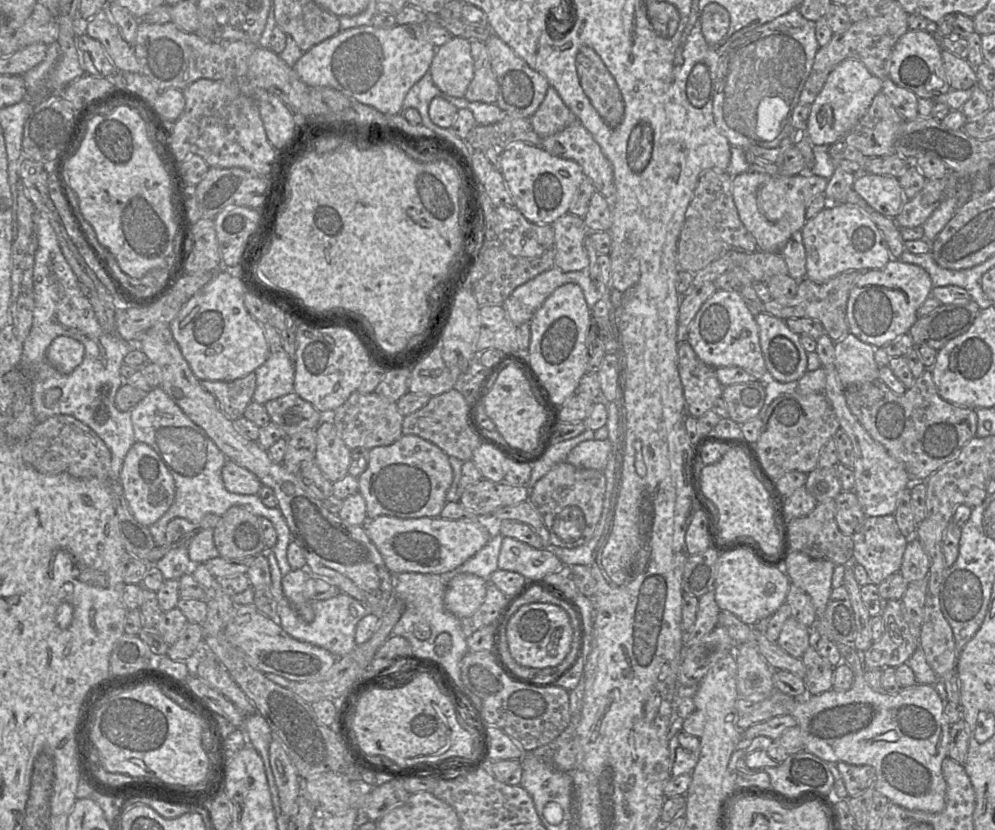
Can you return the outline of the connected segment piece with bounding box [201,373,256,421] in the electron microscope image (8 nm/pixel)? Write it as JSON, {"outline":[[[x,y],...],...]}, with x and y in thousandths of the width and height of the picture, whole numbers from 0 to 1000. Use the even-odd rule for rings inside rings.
{"outline":[[[255,449],[231,460],[202,460],[204,466],[217,481],[220,493],[233,507],[244,502],[247,490],[254,483],[257,469]]]}

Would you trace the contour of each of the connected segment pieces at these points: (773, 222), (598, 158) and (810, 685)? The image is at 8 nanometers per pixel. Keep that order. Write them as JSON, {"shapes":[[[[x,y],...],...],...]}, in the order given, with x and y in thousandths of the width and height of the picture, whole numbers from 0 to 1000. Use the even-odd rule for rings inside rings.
{"shapes":[[[[749,207],[737,213],[737,241],[743,263],[766,304],[784,304],[811,266],[809,255],[816,237],[828,234],[832,216],[820,211],[774,212]]],[[[578,145],[559,161],[545,166],[543,176],[556,188],[579,195],[584,201],[587,212],[594,217],[598,230],[603,233],[615,251],[619,228],[614,199],[594,161],[582,146]]],[[[813,780],[806,789],[805,795],[809,802],[808,820],[812,837],[821,837],[837,829],[837,807],[818,780]]]]}

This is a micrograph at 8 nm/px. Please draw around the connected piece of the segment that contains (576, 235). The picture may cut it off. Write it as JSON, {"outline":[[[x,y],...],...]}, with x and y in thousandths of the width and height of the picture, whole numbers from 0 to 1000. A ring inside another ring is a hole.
{"outline":[[[569,257],[555,267],[557,322],[567,328],[583,327],[592,319],[587,288],[592,282],[586,261]]]}

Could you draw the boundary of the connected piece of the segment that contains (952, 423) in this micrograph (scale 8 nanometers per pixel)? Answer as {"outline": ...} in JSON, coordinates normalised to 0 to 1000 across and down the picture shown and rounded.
{"outline":[[[935,446],[921,455],[919,464],[908,476],[901,475],[884,458],[878,458],[849,469],[850,486],[874,525],[886,535],[893,548],[910,563],[916,583],[929,581],[952,557],[961,552],[967,540],[981,525],[982,499],[980,493],[967,492],[949,482],[943,473]]]}

